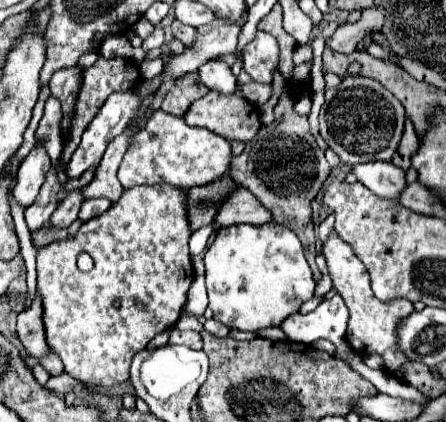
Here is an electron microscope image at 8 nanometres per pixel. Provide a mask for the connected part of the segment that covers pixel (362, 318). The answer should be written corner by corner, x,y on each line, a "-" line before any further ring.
331,234
331,238
323,244
323,256
327,258
327,266
329,266
329,274
333,278
333,288
343,296
351,318
349,318
349,328
347,328
347,340
349,344
355,348
357,354
367,354
367,352
377,352
383,358
383,366
385,372
391,376
397,376
399,380
403,380
403,370
401,366
409,362
409,358
399,350
399,338
397,338
397,328
399,322
403,318
407,318
407,314
411,314
415,308
409,300
395,300
391,304
385,304
381,300
377,300
373,296
371,290
371,280
369,280
369,272
365,270
363,262
355,256
353,248
343,242
337,234

